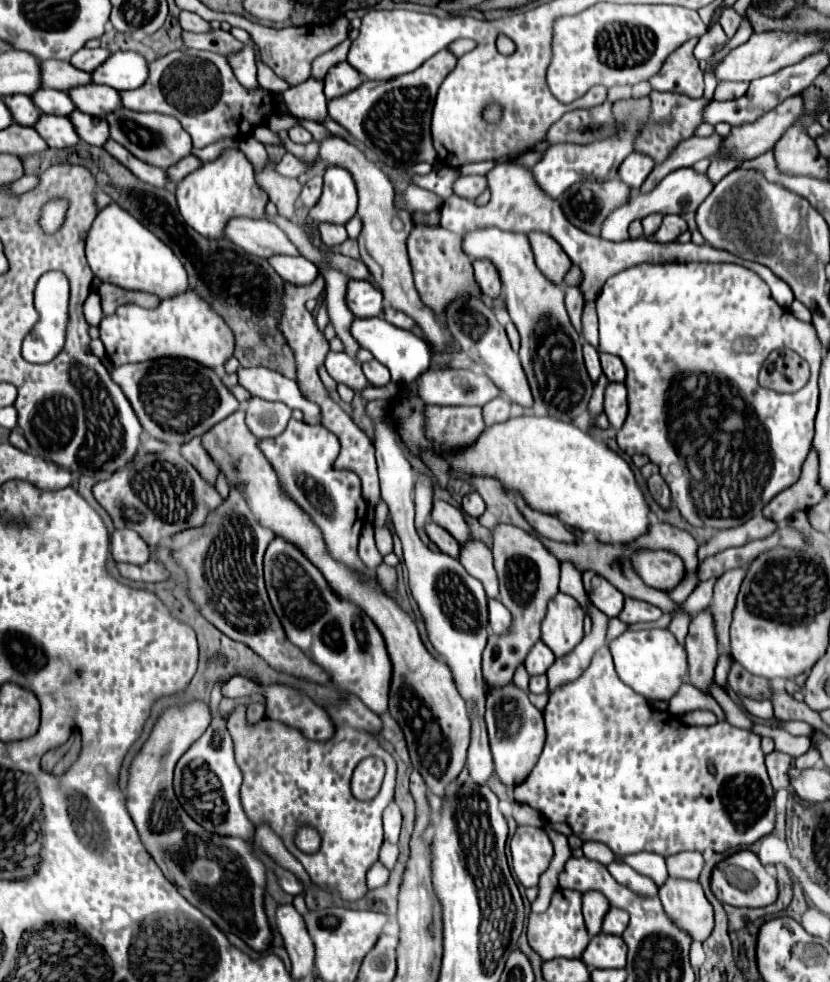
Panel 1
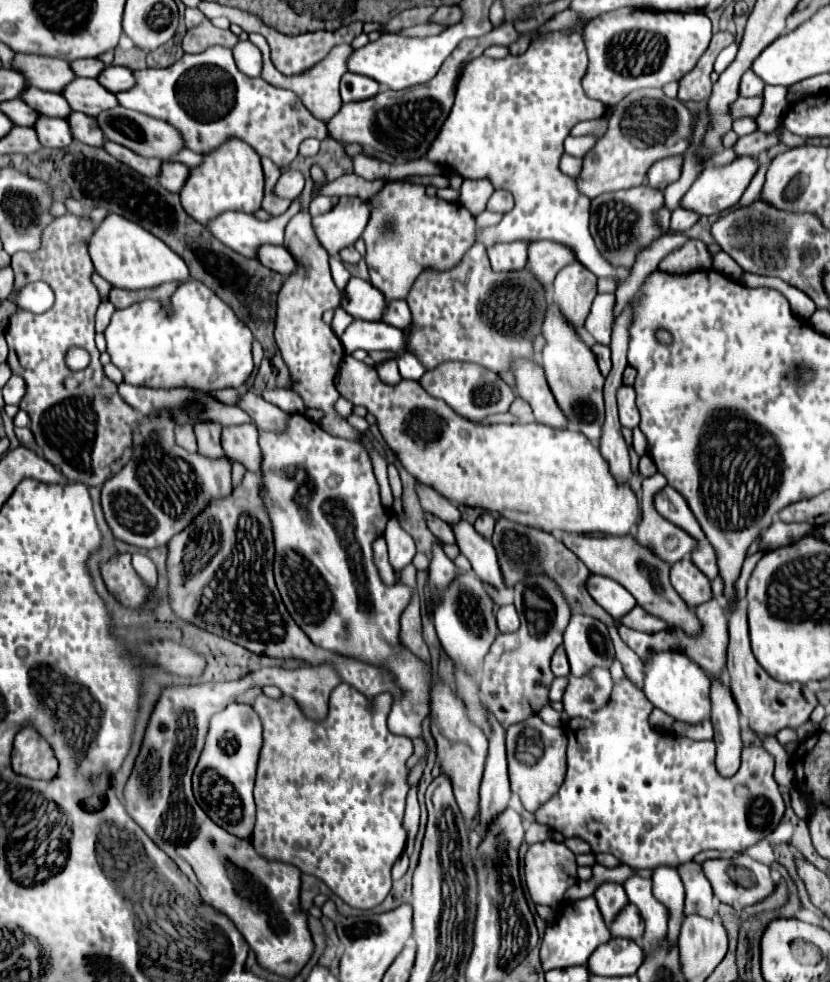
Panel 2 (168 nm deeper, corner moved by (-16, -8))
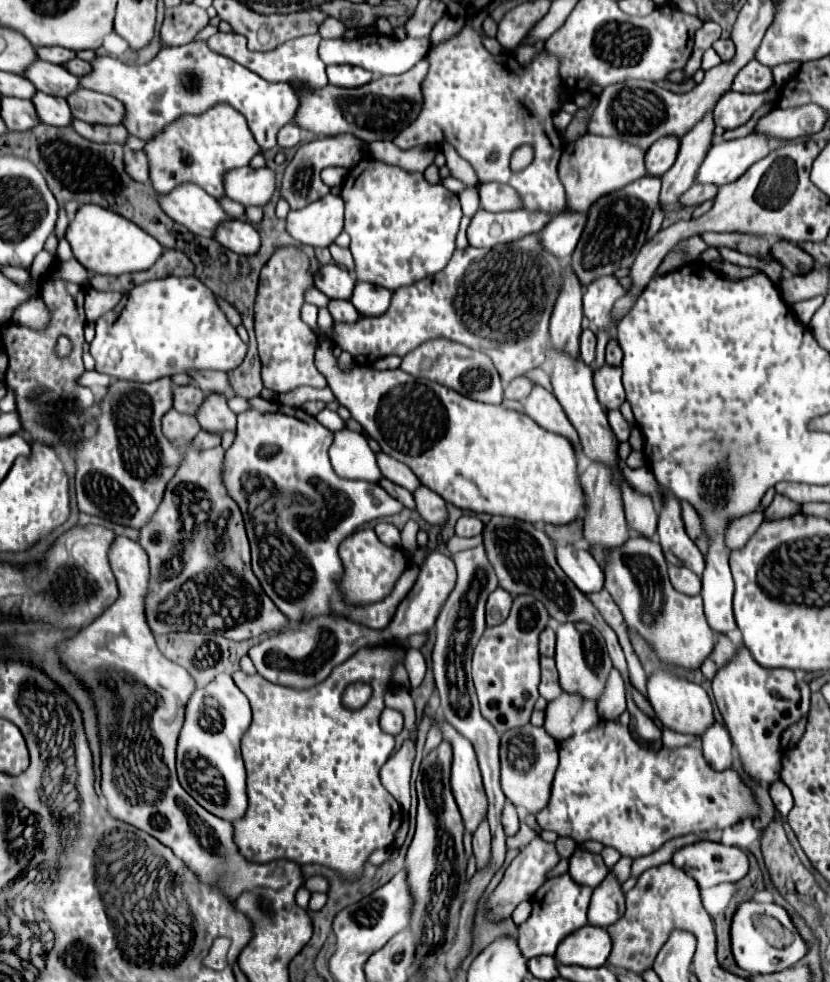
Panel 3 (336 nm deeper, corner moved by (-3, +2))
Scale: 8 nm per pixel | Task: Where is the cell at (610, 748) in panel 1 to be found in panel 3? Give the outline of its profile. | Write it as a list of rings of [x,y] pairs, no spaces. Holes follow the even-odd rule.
[[[601,720],[591,730],[577,734],[559,746],[559,768],[553,780],[551,800],[547,808],[537,814],[537,822],[543,830],[553,830],[577,844],[597,840],[605,846],[617,848],[623,856],[639,858],[655,852],[671,838],[689,832],[729,828],[755,814],[757,804],[753,794],[733,768],[725,772],[711,770],[703,754],[691,746],[677,750],[649,750],[635,742],[629,728],[621,726],[619,720]]]

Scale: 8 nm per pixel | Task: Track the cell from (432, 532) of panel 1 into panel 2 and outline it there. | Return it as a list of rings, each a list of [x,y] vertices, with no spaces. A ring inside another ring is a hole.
[[[426,514],[426,520],[428,520],[428,528],[430,532],[442,542],[442,544],[456,544],[456,538],[454,538],[454,532],[452,532],[452,526],[442,522],[440,518],[432,516],[432,514]]]

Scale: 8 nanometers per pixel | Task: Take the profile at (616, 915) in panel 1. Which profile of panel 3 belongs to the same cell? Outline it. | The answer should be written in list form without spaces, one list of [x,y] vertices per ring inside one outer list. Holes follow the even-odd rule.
[[[609,870],[607,880],[603,880],[603,884],[599,884],[599,888],[593,890],[589,914],[587,914],[589,924],[601,928],[615,924],[621,918],[619,900],[621,900],[621,884],[613,874],[613,870]]]

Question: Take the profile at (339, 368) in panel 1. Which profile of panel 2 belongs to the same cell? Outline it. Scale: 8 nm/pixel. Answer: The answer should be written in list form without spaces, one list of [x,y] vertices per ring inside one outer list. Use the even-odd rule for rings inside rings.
[[[352,356],[344,358],[336,376],[336,388],[354,406],[366,406],[368,412],[376,416],[386,444],[396,452],[406,470],[422,484],[438,490],[450,502],[454,500],[464,506],[478,506],[488,512],[498,512],[508,520],[546,532],[564,530],[576,534],[602,532],[612,536],[628,536],[642,518],[640,500],[630,484],[618,484],[600,450],[580,432],[556,430],[538,422],[494,426],[468,422],[466,418],[452,412],[444,400],[432,398],[428,392],[424,392],[418,382],[402,380],[394,386],[388,386],[378,378],[374,366],[366,366]]]

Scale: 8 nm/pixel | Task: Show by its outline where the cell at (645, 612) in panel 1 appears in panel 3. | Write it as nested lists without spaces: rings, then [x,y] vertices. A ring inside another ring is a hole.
[[[603,588],[603,592],[595,592],[595,596],[587,596],[591,600],[591,604],[595,604],[595,608],[599,610],[599,614],[603,616],[603,620],[617,632],[619,636],[619,642],[623,646],[623,650],[629,648],[629,638],[627,638],[627,626],[625,626],[625,620],[623,616],[619,614],[619,608],[617,604],[613,602],[611,594]]]

